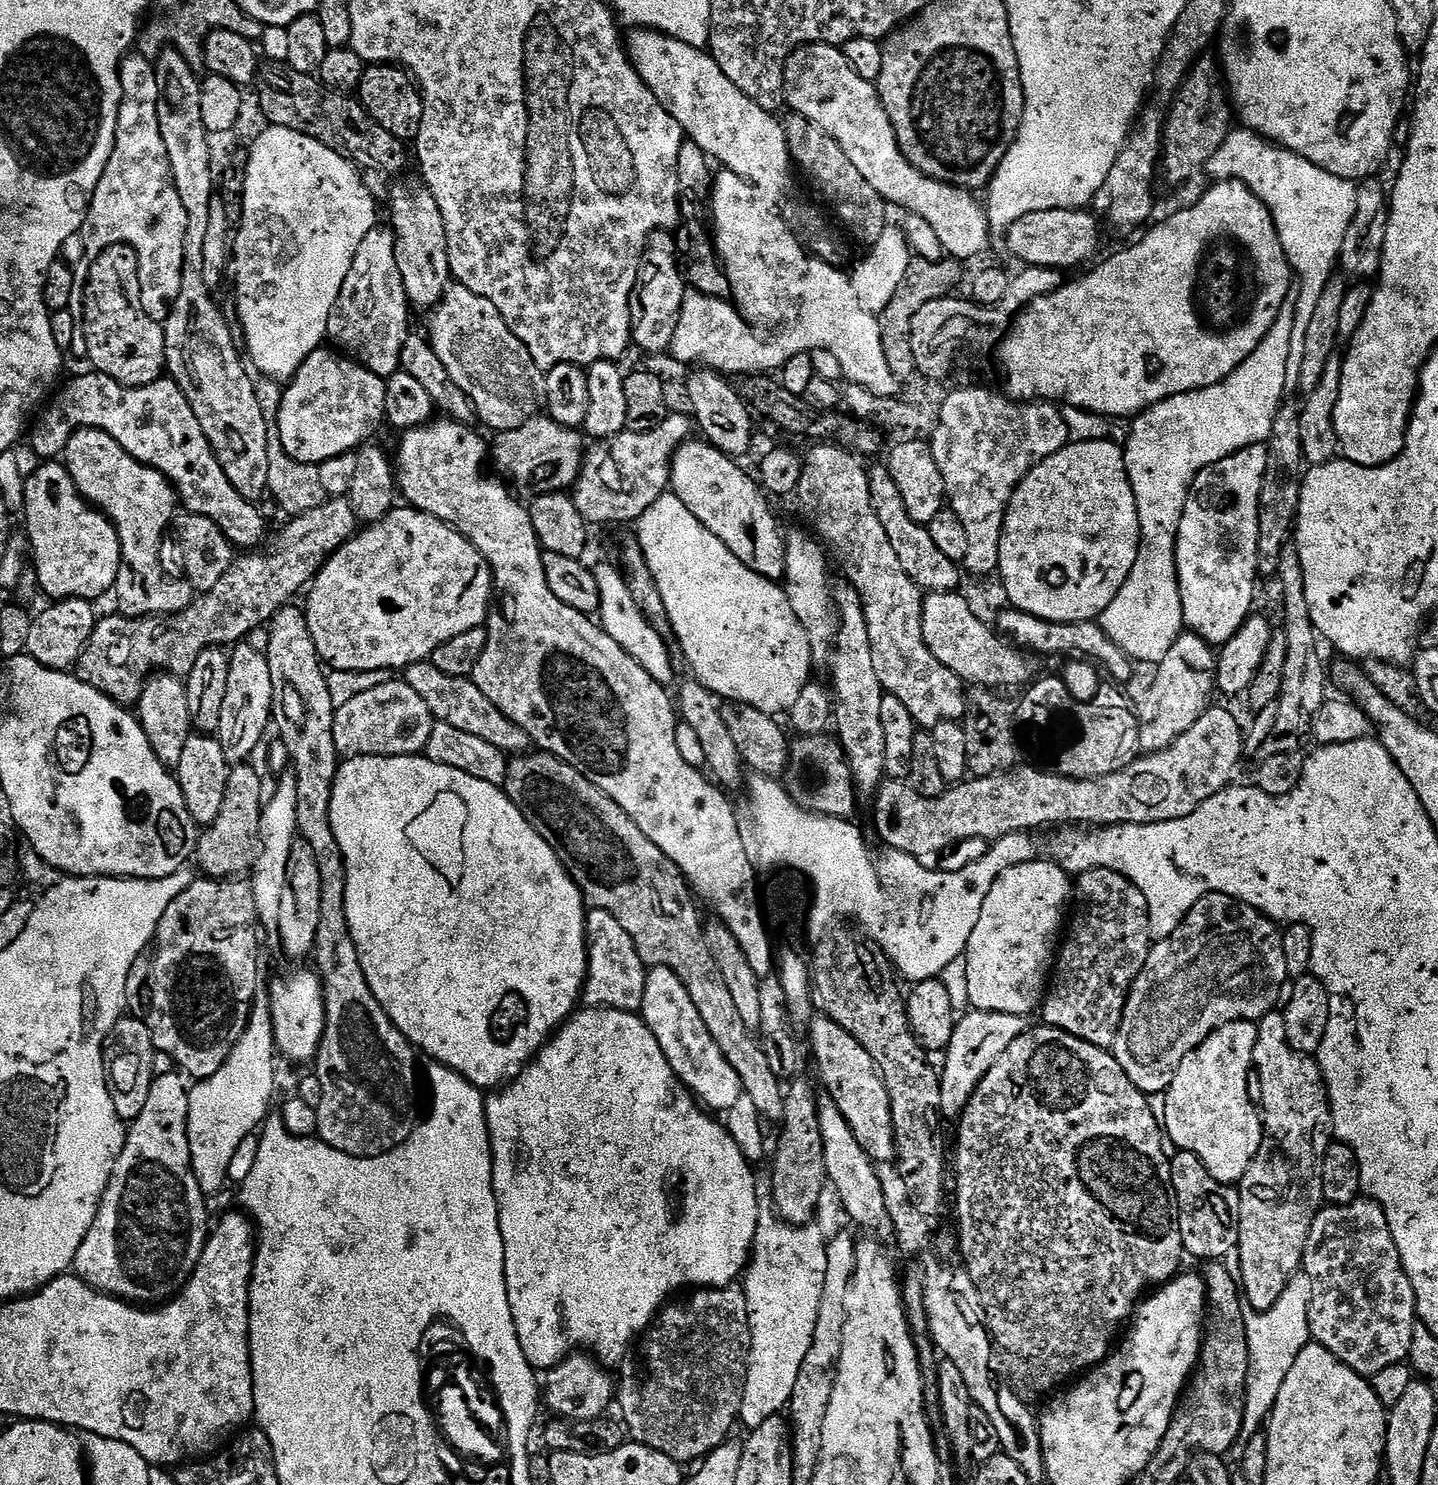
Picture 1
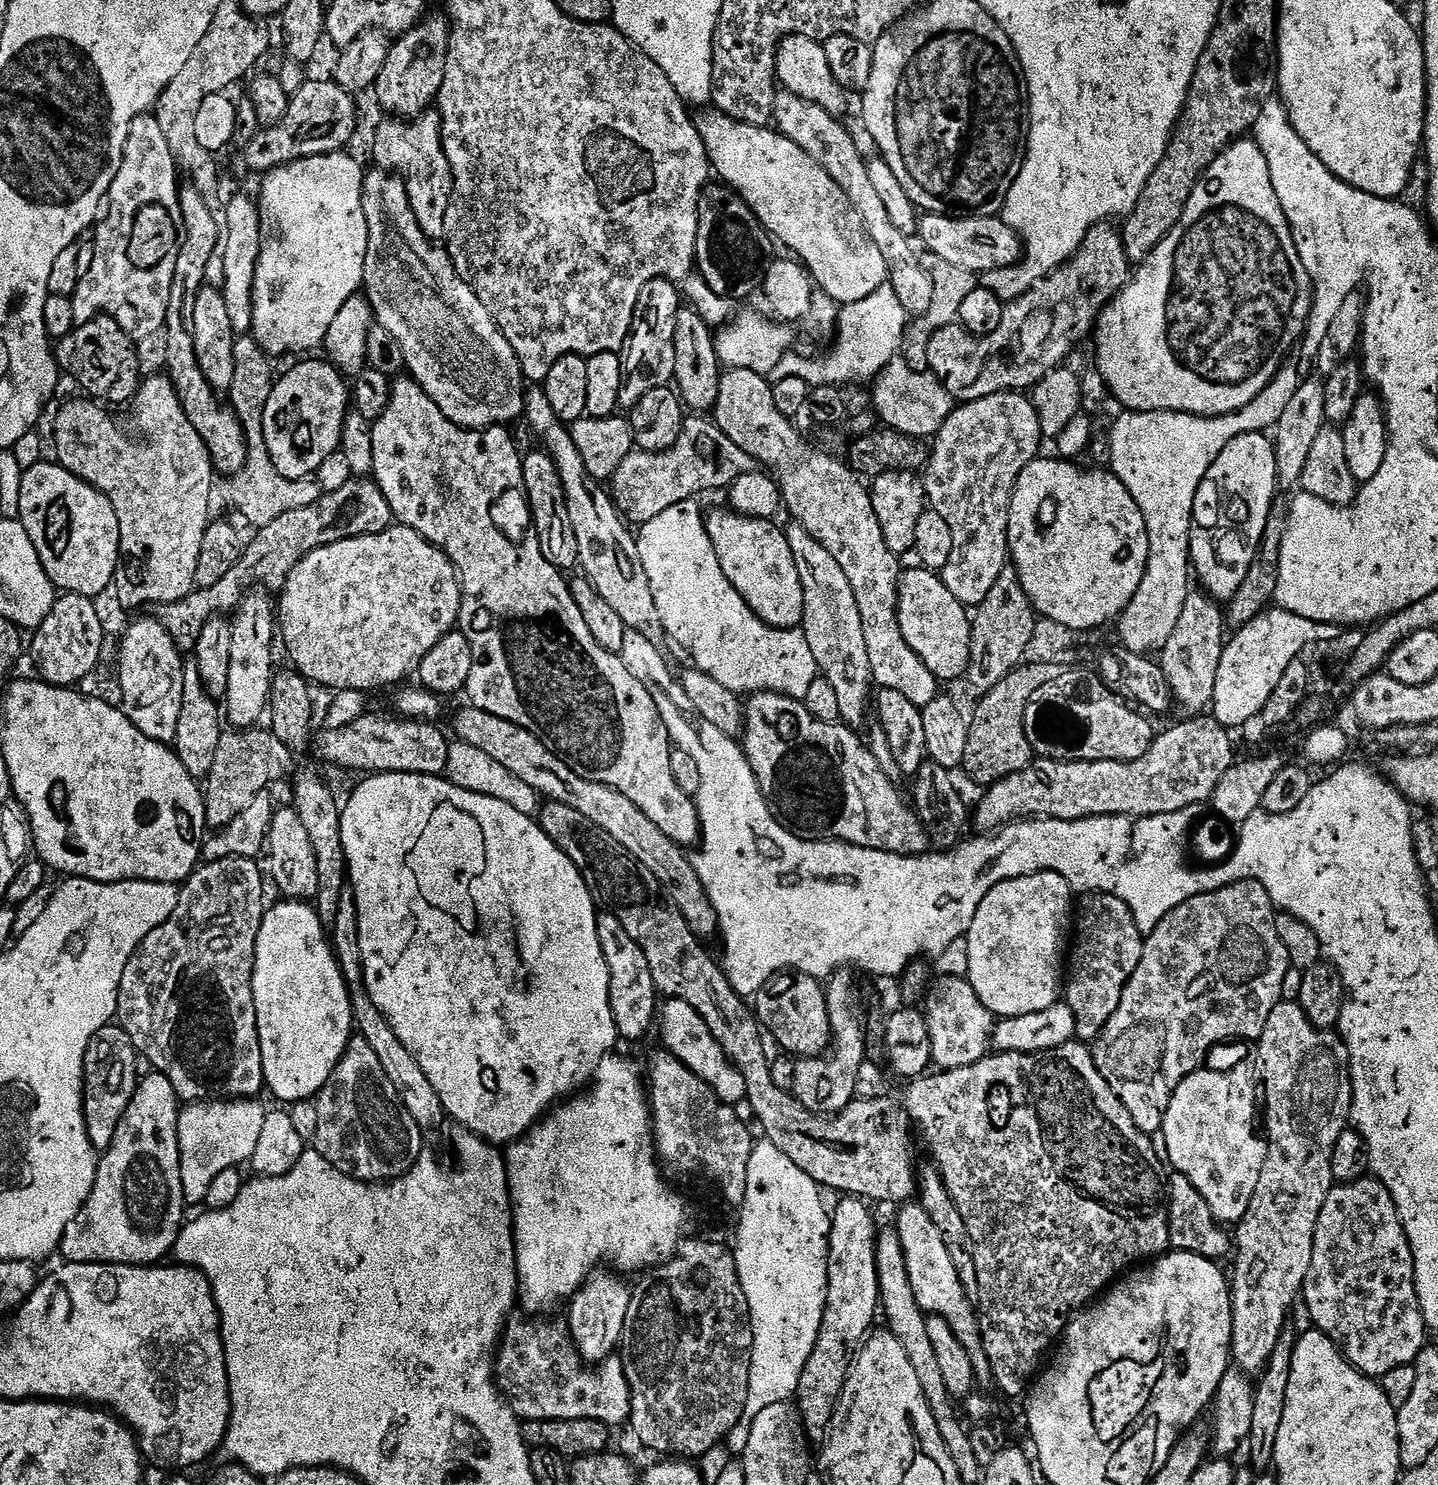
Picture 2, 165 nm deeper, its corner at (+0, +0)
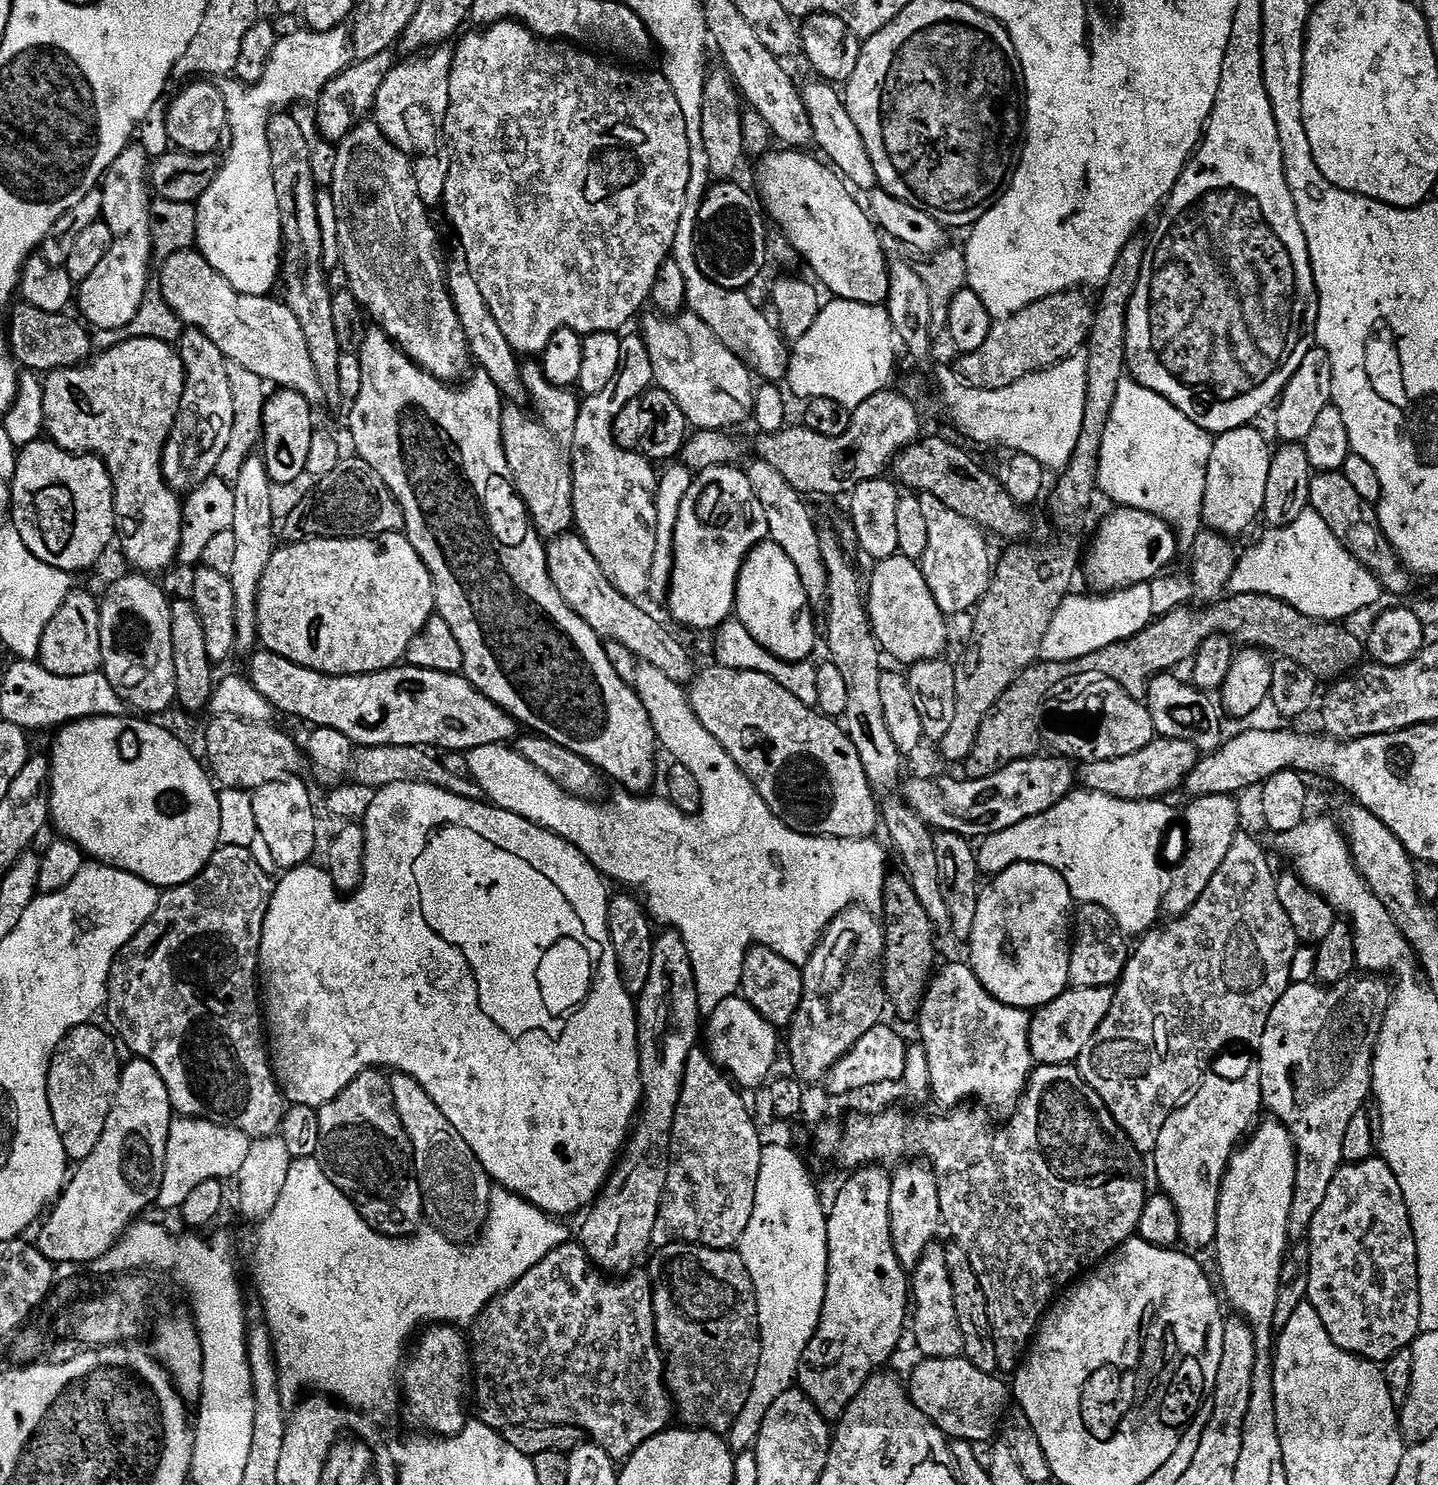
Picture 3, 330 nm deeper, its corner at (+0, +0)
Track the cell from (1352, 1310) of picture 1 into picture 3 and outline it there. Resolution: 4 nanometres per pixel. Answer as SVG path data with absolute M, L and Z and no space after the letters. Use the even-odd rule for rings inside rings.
M1373 1158L1341 1166L1326 1190L1326 1198L1322 1198L1322 1206L1314 1214L1312 1225L1306 1230L1307 1236L1306 1300L1318 1310L1318 1318L1322 1318L1322 1326L1326 1326L1332 1341L1342 1350L1373 1362L1383 1362L1395 1352L1405 1351L1421 1334L1416 1239L1412 1237L1402 1190L1386 1161Z

